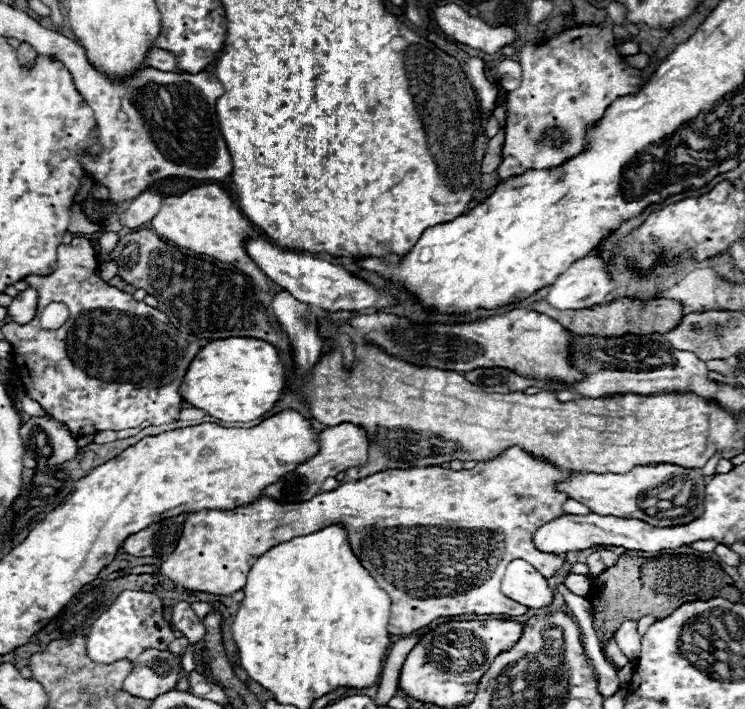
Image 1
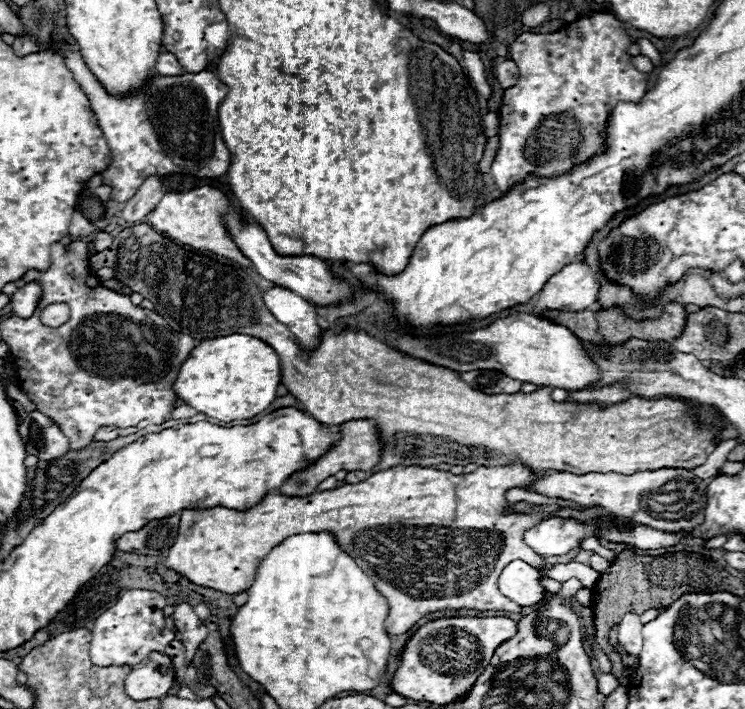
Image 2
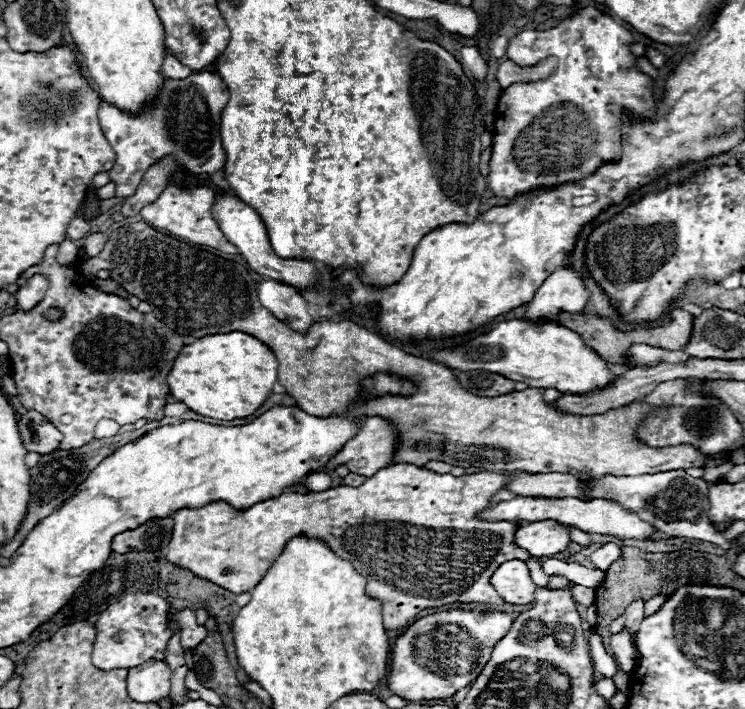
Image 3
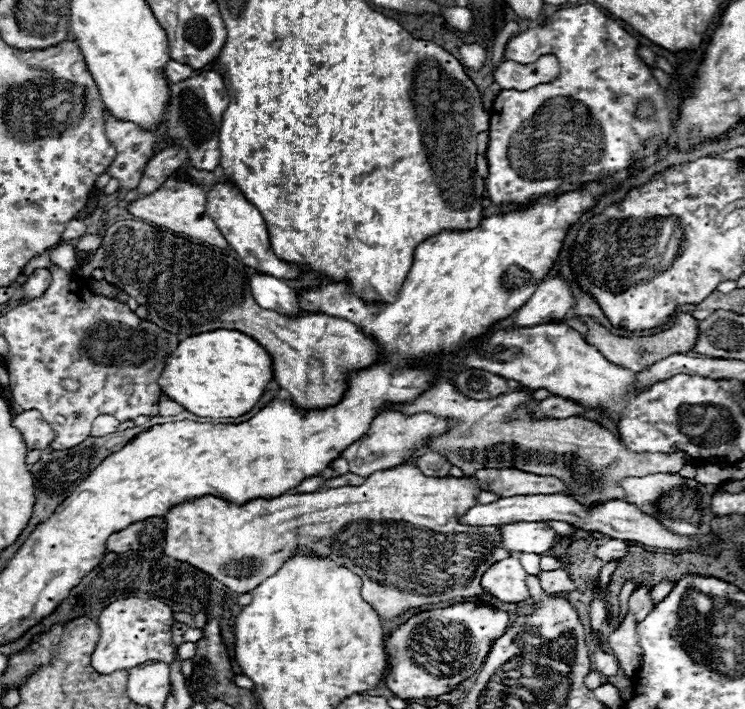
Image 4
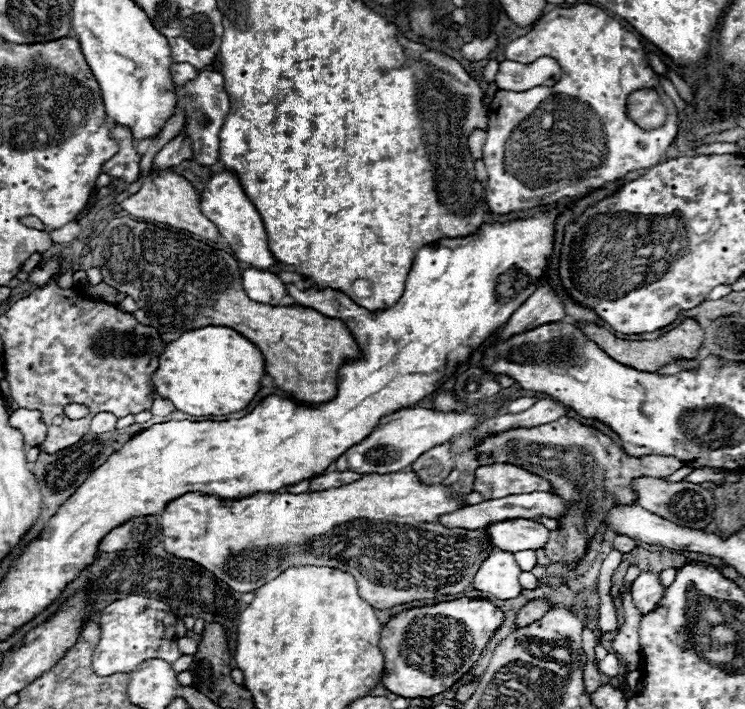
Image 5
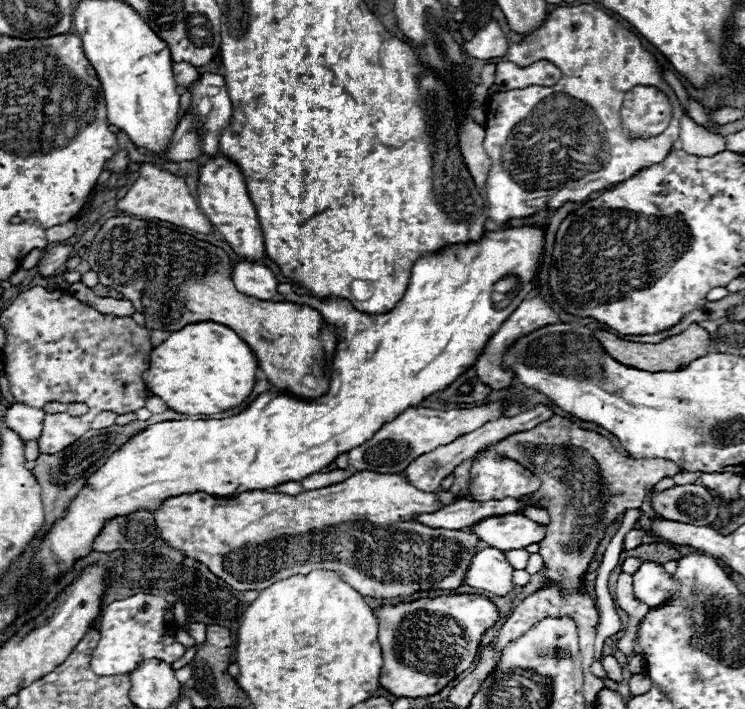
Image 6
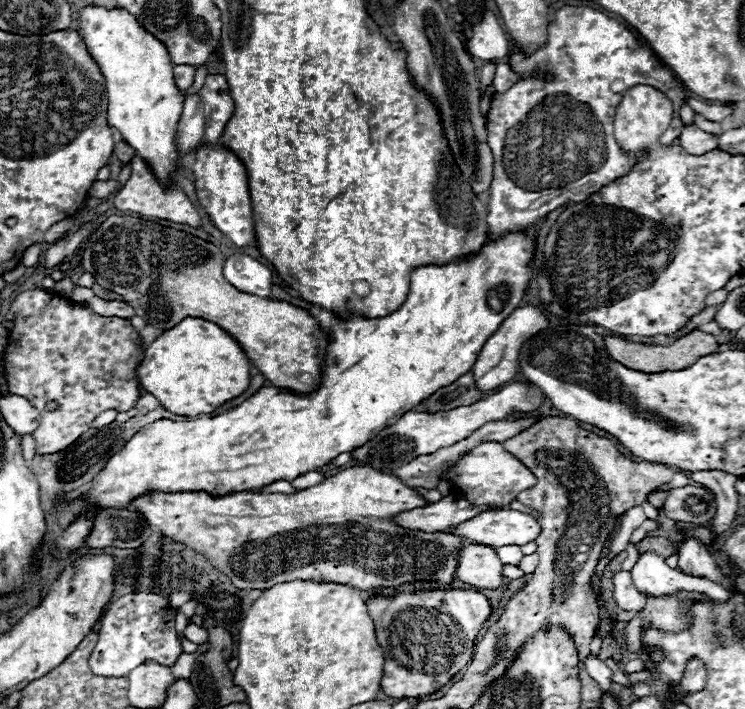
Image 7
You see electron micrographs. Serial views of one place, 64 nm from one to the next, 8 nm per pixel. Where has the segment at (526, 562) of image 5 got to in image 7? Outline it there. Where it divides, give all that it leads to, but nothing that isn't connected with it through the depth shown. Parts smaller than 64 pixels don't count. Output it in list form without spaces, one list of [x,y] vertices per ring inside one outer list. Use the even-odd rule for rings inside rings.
[[[502,546],[502,548],[496,548],[496,554],[498,554],[498,558],[504,564],[512,564],[512,566],[518,566],[520,560],[524,558],[524,554],[522,554],[522,550],[518,546]]]

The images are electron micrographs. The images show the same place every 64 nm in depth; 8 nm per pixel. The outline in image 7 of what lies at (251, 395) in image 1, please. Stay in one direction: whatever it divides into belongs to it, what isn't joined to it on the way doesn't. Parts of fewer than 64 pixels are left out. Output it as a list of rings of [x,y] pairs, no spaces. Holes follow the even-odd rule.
[[[186,318],[146,348],[136,376],[140,386],[156,396],[168,412],[178,416],[212,414],[222,404],[248,390],[250,358],[218,324],[202,318]]]

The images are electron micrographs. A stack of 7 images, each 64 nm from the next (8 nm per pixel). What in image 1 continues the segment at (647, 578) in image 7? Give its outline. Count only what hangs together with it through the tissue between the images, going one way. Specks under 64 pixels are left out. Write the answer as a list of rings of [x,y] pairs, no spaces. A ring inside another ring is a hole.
[[[624,622],[618,632],[616,632],[616,644],[622,650],[622,654],[626,654],[630,660],[634,658],[634,662],[640,656],[640,636],[636,632],[636,622]]]

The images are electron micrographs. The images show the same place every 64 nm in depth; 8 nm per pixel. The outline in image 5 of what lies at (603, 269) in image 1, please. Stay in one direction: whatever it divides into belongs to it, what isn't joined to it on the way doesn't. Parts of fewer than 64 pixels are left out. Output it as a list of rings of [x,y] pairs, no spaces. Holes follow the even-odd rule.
[[[550,284],[540,286],[506,322],[500,338],[510,338],[518,332],[526,332],[530,328],[538,328],[542,324],[560,322],[564,318],[564,304],[558,296],[556,288]]]

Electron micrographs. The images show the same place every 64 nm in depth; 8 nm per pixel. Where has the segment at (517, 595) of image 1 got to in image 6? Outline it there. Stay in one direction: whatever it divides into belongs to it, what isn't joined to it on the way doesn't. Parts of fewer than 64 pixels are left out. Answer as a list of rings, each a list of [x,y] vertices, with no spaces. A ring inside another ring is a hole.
[[[482,548],[466,576],[466,584],[472,588],[488,590],[496,596],[506,596],[514,590],[512,582],[512,564],[506,560],[502,550],[496,548]]]

